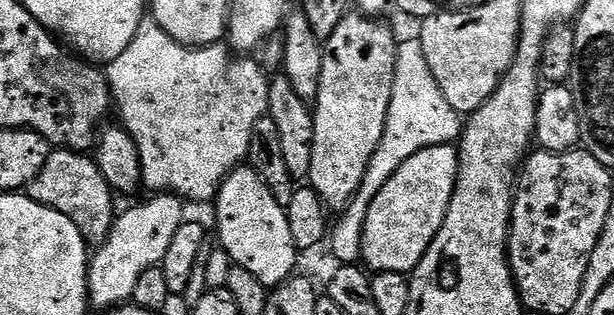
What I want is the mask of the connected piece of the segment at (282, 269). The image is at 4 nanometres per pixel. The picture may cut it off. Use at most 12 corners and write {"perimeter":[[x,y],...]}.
{"perimeter":[[248,165],[215,200],[220,250],[270,289],[299,252],[289,212]]}

